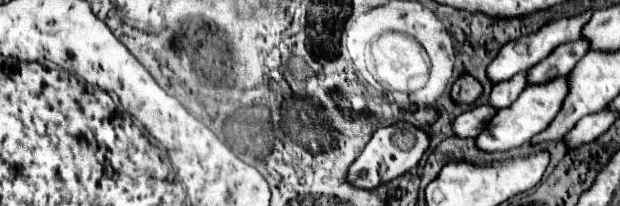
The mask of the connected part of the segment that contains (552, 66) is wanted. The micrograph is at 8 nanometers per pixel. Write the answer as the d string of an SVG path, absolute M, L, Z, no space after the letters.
M583 35L579 37L579 41L559 45L559 49L551 53L551 57L545 57L543 61L539 61L539 65L529 69L529 83L545 83L549 79L571 73L571 69L587 51L589 51L589 41Z

